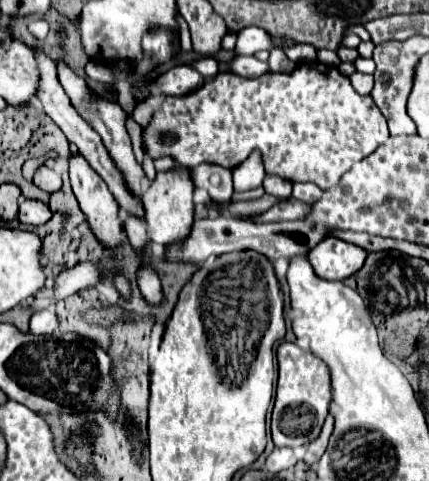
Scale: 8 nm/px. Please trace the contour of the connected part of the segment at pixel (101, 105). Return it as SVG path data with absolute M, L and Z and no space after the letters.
M61 63L61 65L57 67L57 73L59 73L59 81L61 81L65 93L69 95L69 99L71 99L71 103L75 105L75 109L79 111L79 115L81 115L85 121L89 121L89 125L101 135L103 145L105 145L107 153L111 155L113 163L117 165L117 169L123 173L123 179L125 179L125 183L127 183L127 187L129 187L129 191L131 191L135 197L141 197L141 181L145 179L145 171L143 171L143 167L135 161L135 155L133 155L133 149L131 149L131 139L129 139L127 129L125 129L125 117L127 117L127 115L125 115L125 111L121 109L121 105L111 103L111 101L107 101L107 99L103 99L103 97L97 97L97 99L91 101L91 99L89 99L89 85L85 83L85 79L77 77L77 75L71 71L71 67L69 67L67 63Z

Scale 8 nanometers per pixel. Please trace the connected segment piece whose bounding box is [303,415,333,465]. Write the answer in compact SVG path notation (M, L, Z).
M329 415L329 417L325 419L325 423L323 423L323 429L321 429L321 433L319 433L319 439L311 441L309 447L307 447L307 453L305 453L305 457L303 457L303 461L305 461L307 465L315 465L315 463L319 461L319 457L325 453L331 431L333 431L333 417Z

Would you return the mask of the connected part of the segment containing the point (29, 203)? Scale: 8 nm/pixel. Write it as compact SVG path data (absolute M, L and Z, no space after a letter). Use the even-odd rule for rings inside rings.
M21 199L19 201L19 221L29 223L29 225L41 225L51 219L49 205L37 199Z

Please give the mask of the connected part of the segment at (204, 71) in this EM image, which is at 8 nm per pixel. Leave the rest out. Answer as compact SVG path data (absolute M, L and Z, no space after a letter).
M203 59L203 61L195 61L195 63L191 63L203 77L213 77L215 73L219 73L219 61L215 61L215 59Z

